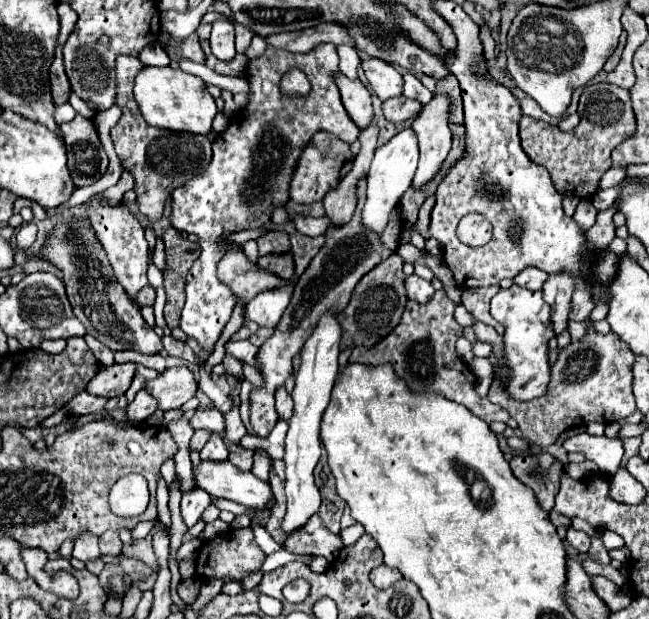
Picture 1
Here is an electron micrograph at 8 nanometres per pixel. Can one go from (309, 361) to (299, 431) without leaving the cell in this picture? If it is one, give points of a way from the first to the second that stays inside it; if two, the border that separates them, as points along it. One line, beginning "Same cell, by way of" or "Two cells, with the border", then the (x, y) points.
Same cell, by way of (311, 387), (312, 412)

